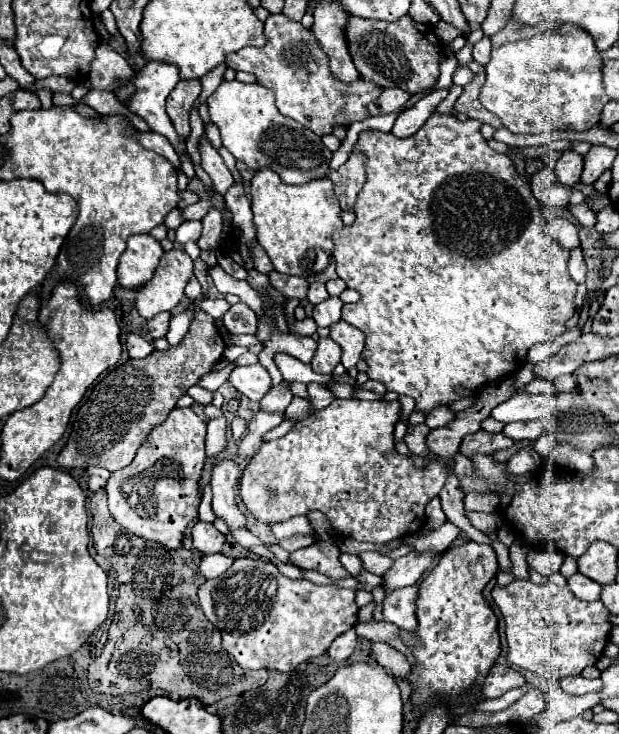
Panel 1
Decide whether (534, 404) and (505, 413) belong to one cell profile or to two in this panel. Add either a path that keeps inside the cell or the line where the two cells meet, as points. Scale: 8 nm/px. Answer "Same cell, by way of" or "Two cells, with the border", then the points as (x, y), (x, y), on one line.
Same cell, by way of (511, 411)

